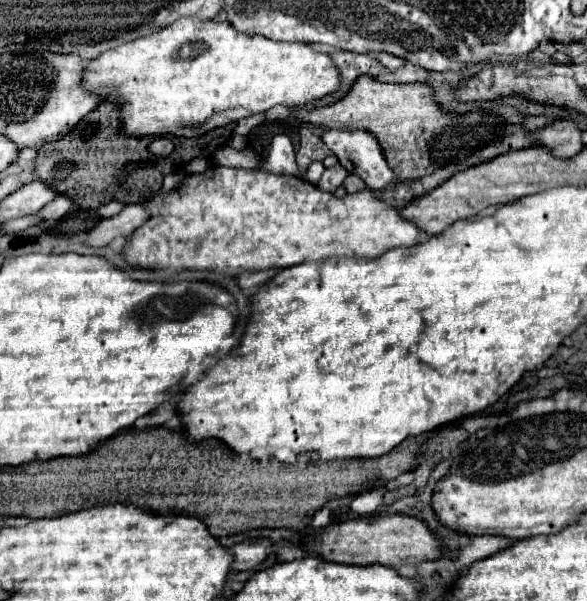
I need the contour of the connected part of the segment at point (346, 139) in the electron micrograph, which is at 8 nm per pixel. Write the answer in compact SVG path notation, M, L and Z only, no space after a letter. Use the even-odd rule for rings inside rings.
M326 130L324 144L348 172L356 172L368 188L382 190L394 180L376 138L364 130Z

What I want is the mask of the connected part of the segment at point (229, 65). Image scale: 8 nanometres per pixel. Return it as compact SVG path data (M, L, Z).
M180 18L176 24L172 24L168 28L162 28L160 32L154 32L150 36L138 38L138 40L126 42L126 44L114 48L114 50L108 50L108 52L100 54L98 58L90 60L90 64L84 68L84 74L82 74L82 88L86 92L96 94L98 98L102 98L106 102L118 102L120 104L120 126L124 124L122 134L132 136L132 138L142 138L142 136L148 136L148 138L154 138L154 136L184 136L184 138L202 136L206 132L210 132L212 128L226 126L226 124L236 122L240 118L266 112L276 104L282 104L282 106L298 106L300 104L300 106L304 106L312 100L318 100L326 94L332 94L338 86L340 86L340 74L338 74L334 62L330 60L330 56L322 54L322 52L314 52L308 44L302 44L302 42L288 44L288 42L274 42L274 40L258 38L258 36L250 36L250 34L238 34L226 20L220 20L220 22L206 20L206 22L202 22L198 18Z

